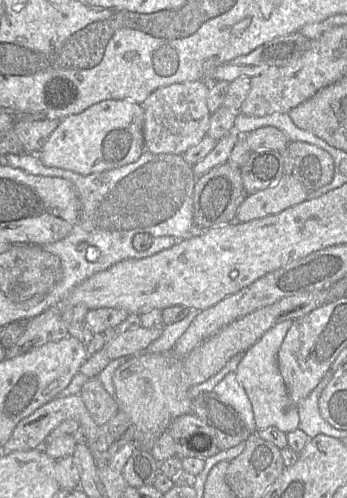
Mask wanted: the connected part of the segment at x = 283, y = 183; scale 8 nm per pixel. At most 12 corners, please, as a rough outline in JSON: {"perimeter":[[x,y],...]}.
{"perimeter":[[283,175],[246,196],[236,212],[248,222],[297,205],[309,190]]}

